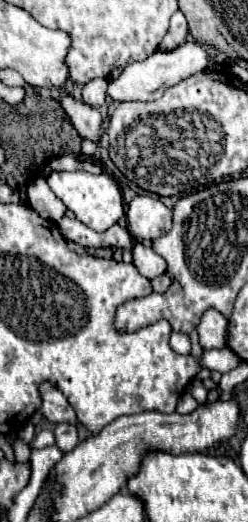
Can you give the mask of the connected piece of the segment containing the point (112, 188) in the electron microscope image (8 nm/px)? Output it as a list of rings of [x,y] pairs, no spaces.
[[[54,171],[46,177],[56,197],[74,211],[76,219],[92,227],[94,231],[106,231],[124,215],[124,201],[116,181],[110,175],[92,175],[86,171]]]

